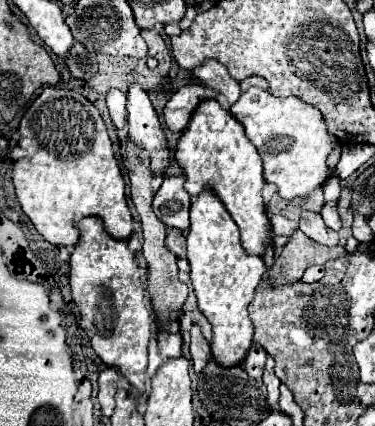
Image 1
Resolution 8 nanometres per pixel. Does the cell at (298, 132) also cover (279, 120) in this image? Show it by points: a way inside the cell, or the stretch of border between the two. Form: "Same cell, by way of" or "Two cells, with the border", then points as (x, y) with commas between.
Same cell, by way of (289, 128)

